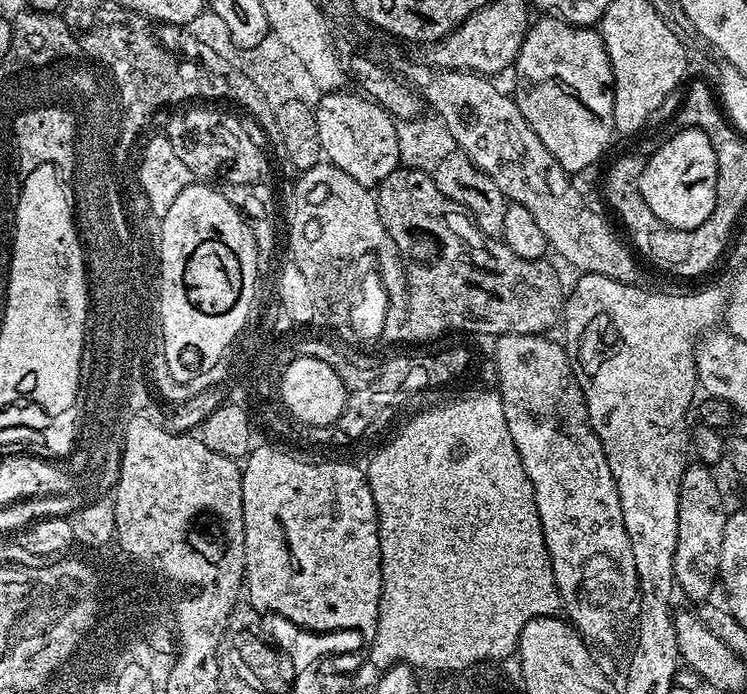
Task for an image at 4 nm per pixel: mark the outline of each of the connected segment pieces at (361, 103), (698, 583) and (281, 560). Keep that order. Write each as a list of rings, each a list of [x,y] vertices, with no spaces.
[[[348,91],[325,92],[314,106],[320,151],[327,163],[346,170],[354,182],[375,189],[401,163],[398,124],[392,113],[376,101]]]
[[[701,462],[689,463],[682,474],[678,494],[678,542],[674,550],[676,584],[688,600],[704,602],[718,584],[722,534],[726,530],[729,513],[724,512],[724,496],[720,484],[712,477],[713,469]]]
[[[267,446],[255,455],[249,454],[247,471],[241,475],[242,482],[242,510],[245,518],[245,562],[243,583],[248,584],[246,600],[257,610],[267,610],[288,618],[300,628],[311,632],[334,632],[340,630],[358,630],[364,637],[371,638],[376,635],[376,623],[380,613],[380,591],[382,590],[382,570],[377,561],[368,556],[348,556],[348,532],[344,528],[372,528],[377,527],[376,507],[374,494],[366,488],[360,474],[352,468],[323,467],[319,462],[293,463],[286,456],[275,455]]]

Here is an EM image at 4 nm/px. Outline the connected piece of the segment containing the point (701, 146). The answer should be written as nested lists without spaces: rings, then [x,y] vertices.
[[[699,126],[674,133],[652,157],[645,159],[640,193],[646,198],[646,206],[671,228],[697,228],[710,218],[716,205],[716,155],[710,138]]]

